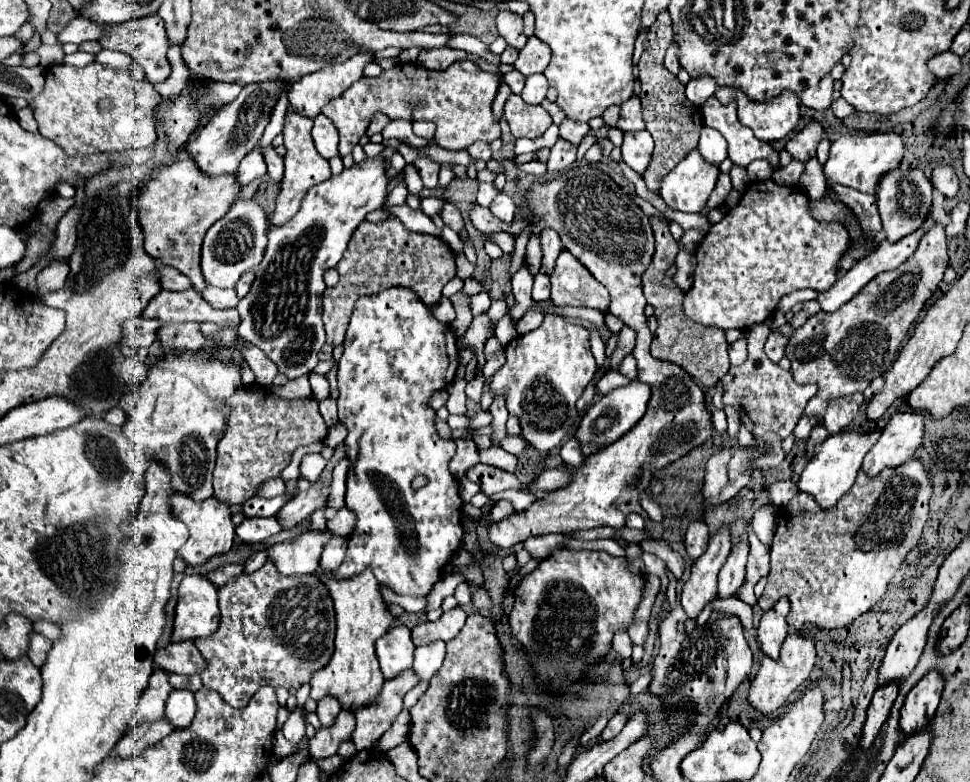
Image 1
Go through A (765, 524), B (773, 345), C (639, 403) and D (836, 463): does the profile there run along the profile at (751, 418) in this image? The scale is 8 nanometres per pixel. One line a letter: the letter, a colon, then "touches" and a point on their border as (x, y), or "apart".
A: apart
B: touches (766, 353)
C: apart
D: apart

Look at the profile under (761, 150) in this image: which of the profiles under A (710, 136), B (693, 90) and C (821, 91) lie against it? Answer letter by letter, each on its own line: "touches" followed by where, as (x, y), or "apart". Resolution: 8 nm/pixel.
A: touches (720, 134)
B: touches (706, 100)
C: apart

